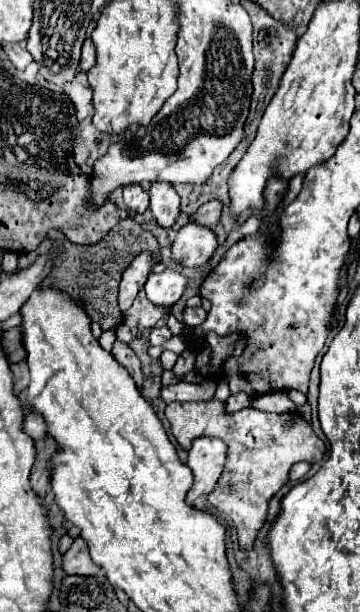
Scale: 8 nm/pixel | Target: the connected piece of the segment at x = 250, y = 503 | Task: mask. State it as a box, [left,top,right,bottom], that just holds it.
[166,398,326,550]

